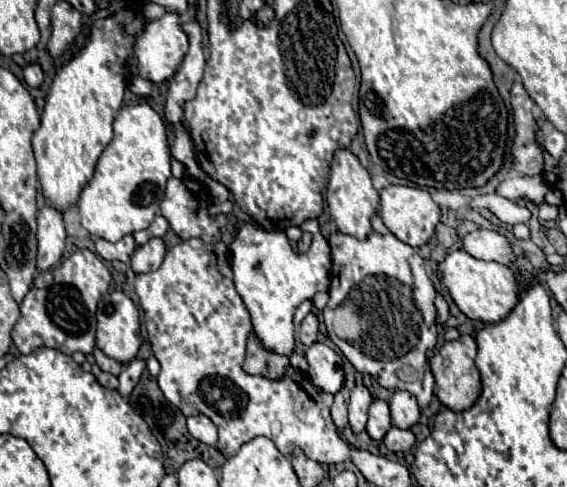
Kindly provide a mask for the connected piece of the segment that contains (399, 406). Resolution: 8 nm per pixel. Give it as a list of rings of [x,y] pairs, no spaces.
[[[396,391],[390,399],[390,413],[392,413],[392,423],[400,429],[410,429],[412,425],[418,423],[420,419],[420,407],[408,391]]]

